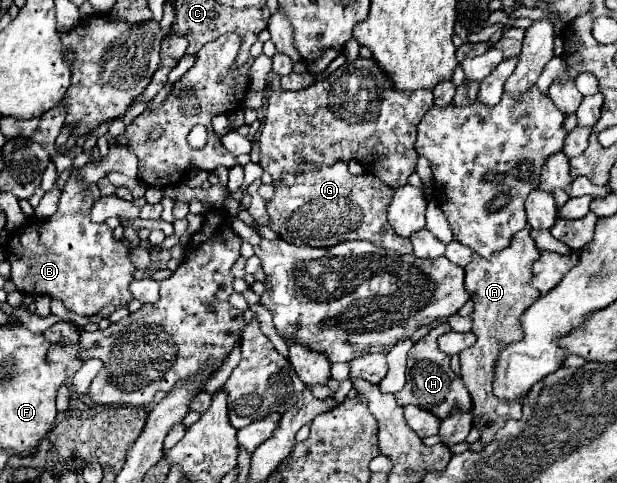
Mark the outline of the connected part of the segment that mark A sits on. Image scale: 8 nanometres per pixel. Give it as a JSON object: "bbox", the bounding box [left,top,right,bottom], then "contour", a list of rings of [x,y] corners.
{"bbox":[460,228,540,446],"contour":[[[524,228],[522,232],[514,234],[512,244],[506,250],[500,250],[492,258],[472,256],[472,262],[466,266],[466,290],[470,292],[470,298],[474,302],[474,310],[470,314],[472,318],[472,332],[476,334],[476,344],[470,346],[466,352],[460,354],[462,362],[462,382],[468,388],[472,396],[472,414],[474,414],[474,426],[480,430],[480,442],[486,446],[492,442],[496,430],[500,428],[504,416],[496,412],[498,398],[494,396],[494,360],[498,358],[498,352],[502,344],[512,344],[514,340],[522,340],[522,326],[520,316],[526,312],[526,306],[534,304],[534,300],[540,298],[538,290],[532,290],[532,264],[538,260],[540,252],[534,246],[534,240],[530,238],[530,228]]]}

